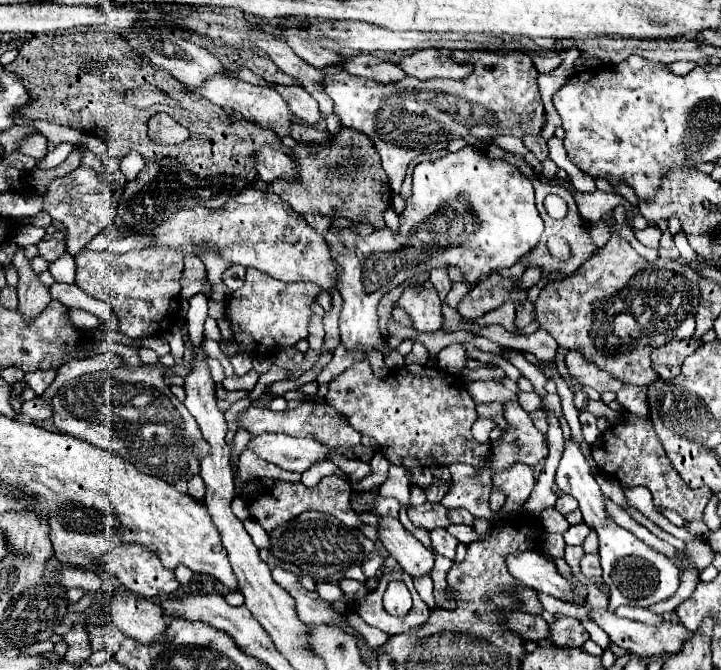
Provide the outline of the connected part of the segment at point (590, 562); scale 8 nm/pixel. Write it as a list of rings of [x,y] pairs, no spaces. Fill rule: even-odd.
[[[584,554],[580,560],[580,572],[586,576],[606,598],[610,598],[610,588],[602,580],[602,568],[600,568],[600,554]]]

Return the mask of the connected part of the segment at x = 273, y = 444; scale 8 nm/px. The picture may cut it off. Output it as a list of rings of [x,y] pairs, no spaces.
[[[262,434],[250,440],[248,448],[260,458],[292,472],[306,472],[314,464],[328,460],[328,448],[312,438],[292,438],[286,434]]]

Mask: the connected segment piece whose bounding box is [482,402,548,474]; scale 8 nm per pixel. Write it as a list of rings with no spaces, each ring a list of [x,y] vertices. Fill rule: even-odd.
[[[518,402],[504,404],[504,414],[508,428],[502,432],[500,442],[492,444],[490,458],[482,468],[490,468],[492,474],[510,468],[514,462],[522,462],[528,466],[536,466],[540,460],[548,456],[548,440],[546,434],[540,432]]]

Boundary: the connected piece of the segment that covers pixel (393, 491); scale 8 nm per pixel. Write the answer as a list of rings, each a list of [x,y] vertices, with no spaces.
[[[390,466],[388,480],[378,490],[382,496],[394,496],[402,508],[410,506],[410,482],[406,478],[406,470],[398,466]]]

